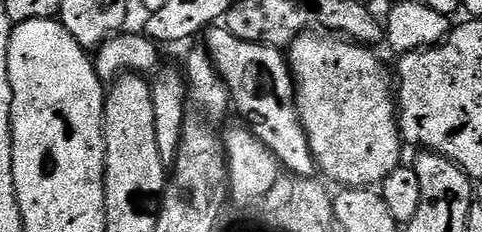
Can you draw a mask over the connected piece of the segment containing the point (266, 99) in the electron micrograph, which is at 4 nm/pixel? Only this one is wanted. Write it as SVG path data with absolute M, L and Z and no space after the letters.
M212 26L207 29L206 47L221 78L226 82L231 103L240 111L240 116L250 131L276 155L285 173L293 172L296 178L312 178L317 175L316 159L310 150L310 142L306 138L306 130L300 121L296 109L296 83L292 81L292 69L288 67L287 55L281 49L254 42L242 42L242 38L234 38L230 30L223 26Z

